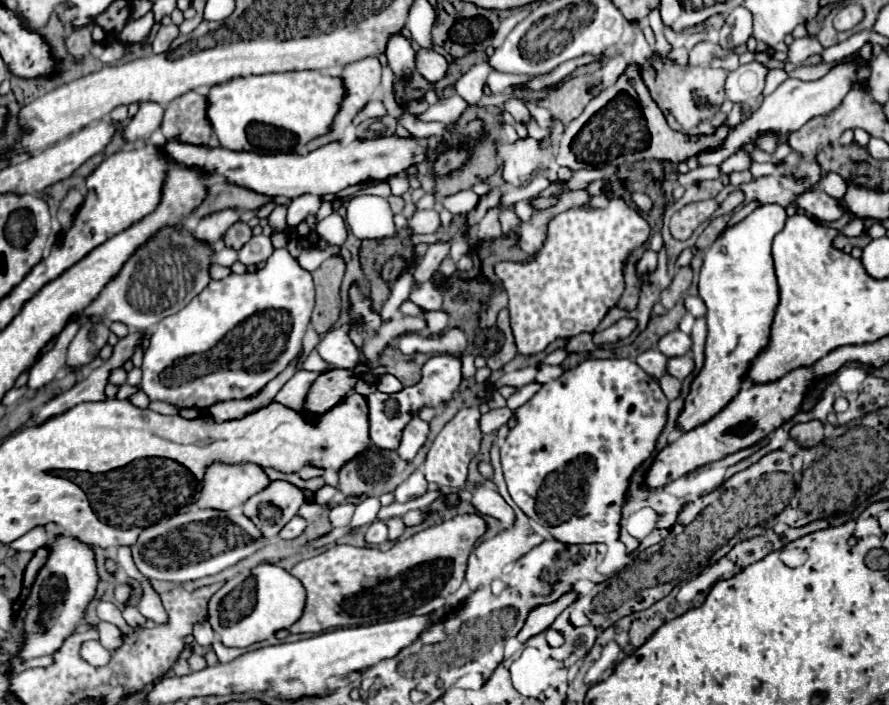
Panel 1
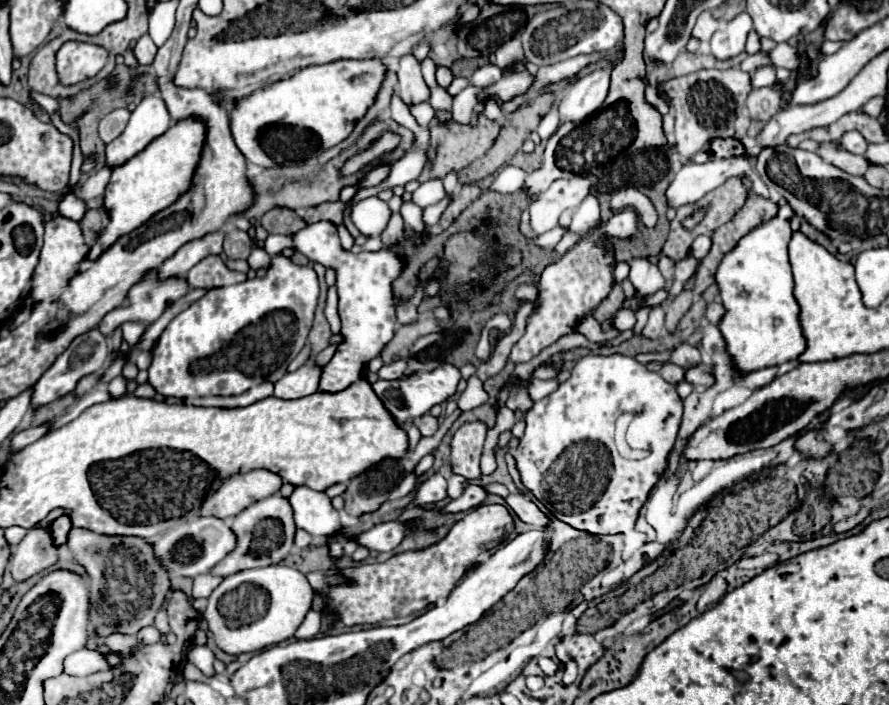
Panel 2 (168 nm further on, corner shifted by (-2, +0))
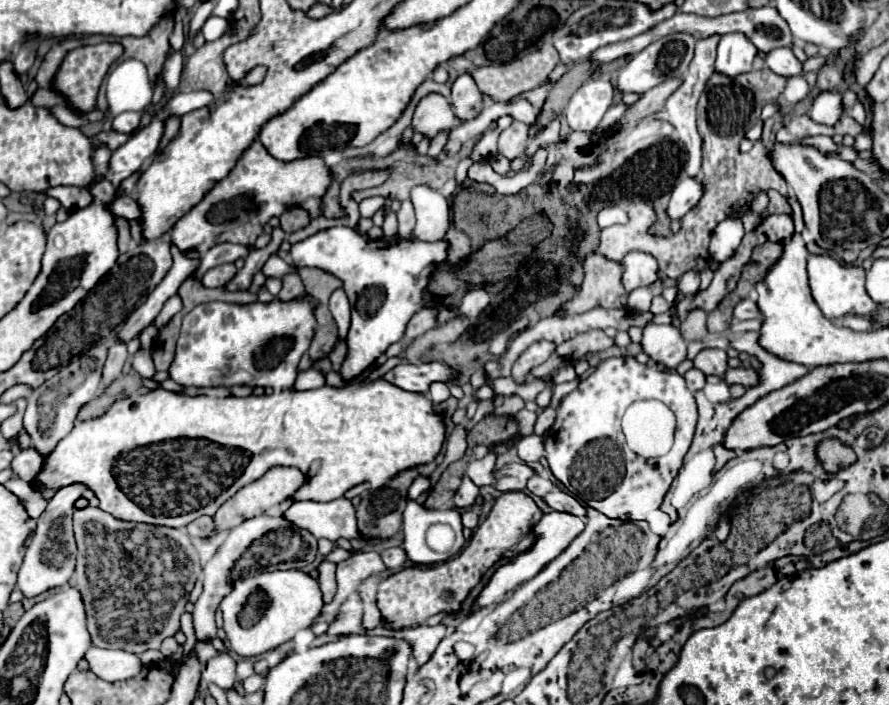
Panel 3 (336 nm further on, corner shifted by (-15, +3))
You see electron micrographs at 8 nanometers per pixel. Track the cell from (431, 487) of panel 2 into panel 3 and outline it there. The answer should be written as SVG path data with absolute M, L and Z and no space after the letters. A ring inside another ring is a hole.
M463 476L461 488L457 490L453 502L455 502L457 508L471 508L475 504L477 496L479 496L479 486L475 486L469 476Z

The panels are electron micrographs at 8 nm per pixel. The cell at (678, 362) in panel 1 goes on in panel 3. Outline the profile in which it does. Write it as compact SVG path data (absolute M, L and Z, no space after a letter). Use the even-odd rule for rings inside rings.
M729 368L725 374L727 384L743 384L745 388L759 384L759 374L753 368Z

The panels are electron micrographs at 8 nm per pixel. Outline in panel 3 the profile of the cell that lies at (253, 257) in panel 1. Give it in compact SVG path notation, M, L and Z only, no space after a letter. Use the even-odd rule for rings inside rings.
M273 254L267 262L265 262L265 266L263 266L263 274L267 276L267 278L281 278L281 276L285 276L285 274L289 274L293 268L287 264L287 262L283 262L277 254Z

